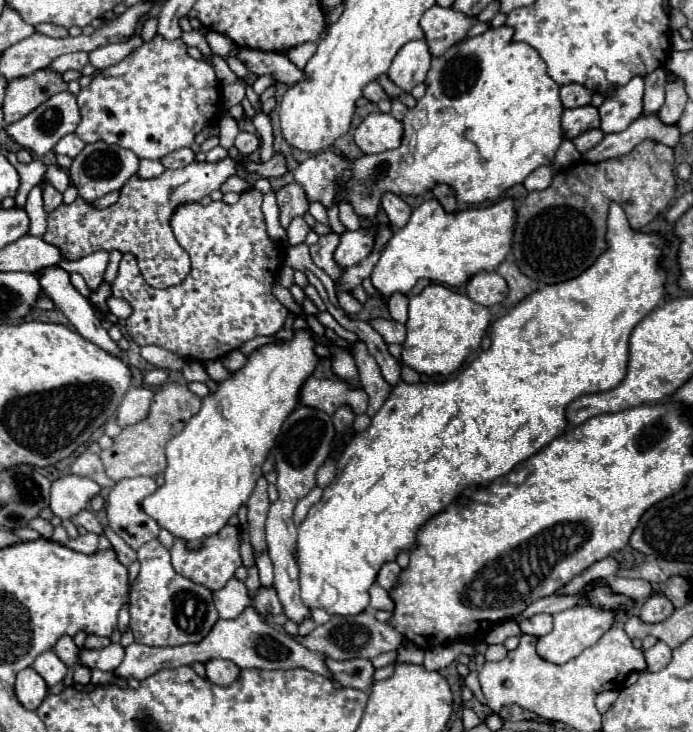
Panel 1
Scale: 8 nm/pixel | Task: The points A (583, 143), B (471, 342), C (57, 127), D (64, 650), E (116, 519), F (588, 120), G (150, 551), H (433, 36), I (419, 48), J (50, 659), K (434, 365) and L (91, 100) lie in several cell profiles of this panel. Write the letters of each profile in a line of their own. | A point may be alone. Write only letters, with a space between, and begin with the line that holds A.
A
B K
C
D
E
F
G
H
I
J
L

